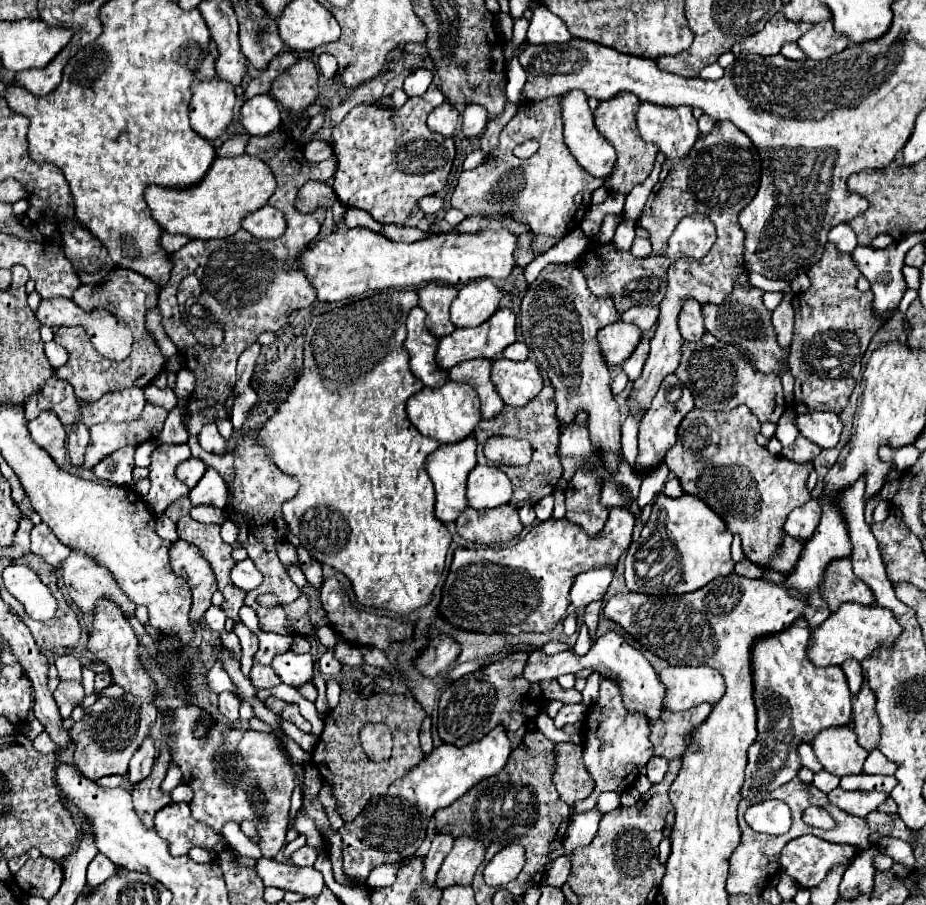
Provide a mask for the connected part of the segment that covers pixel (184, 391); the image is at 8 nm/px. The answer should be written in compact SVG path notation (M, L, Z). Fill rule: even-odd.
M182 368L178 372L178 380L176 380L176 396L188 396L192 394L192 390L196 388L196 376L192 374L192 370Z

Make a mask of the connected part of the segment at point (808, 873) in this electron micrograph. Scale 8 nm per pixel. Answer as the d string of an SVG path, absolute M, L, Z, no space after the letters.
M800 836L784 846L780 864L802 888L814 888L824 880L832 864L846 864L854 854L856 848L848 844L830 844L816 836Z

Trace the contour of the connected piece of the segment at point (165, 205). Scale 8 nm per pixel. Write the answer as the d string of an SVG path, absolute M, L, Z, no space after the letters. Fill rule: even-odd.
M242 154L236 158L216 158L204 180L192 188L172 190L160 186L148 186L144 196L152 210L154 220L170 234L186 234L198 240L228 238L242 228L246 214L266 206L268 198L276 190L276 180L268 164L260 158Z

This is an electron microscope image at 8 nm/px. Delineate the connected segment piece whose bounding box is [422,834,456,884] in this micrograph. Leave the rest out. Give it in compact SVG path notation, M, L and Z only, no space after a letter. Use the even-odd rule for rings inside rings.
M436 834L436 838L432 840L432 846L430 846L430 852L424 858L424 872L422 872L422 876L424 876L426 882L430 882L430 884L436 882L436 872L438 872L440 864L444 862L446 854L452 850L454 840L456 838L452 838L452 834Z

